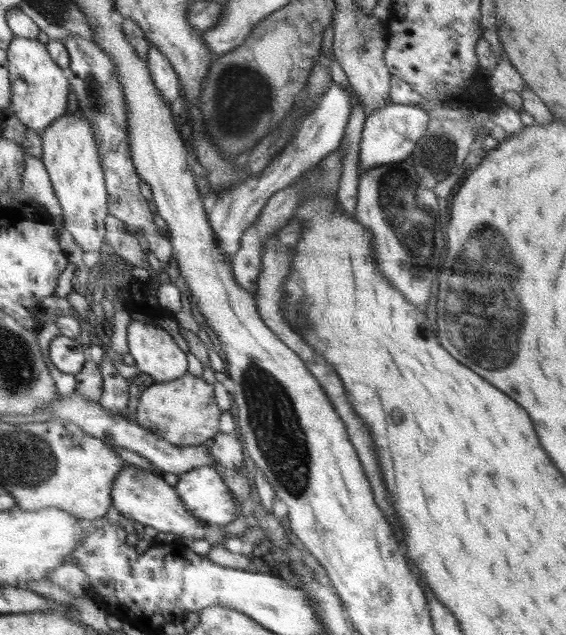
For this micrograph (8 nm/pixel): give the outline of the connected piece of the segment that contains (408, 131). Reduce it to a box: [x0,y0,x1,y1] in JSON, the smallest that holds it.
[359,104,432,175]

